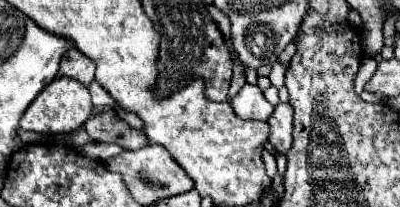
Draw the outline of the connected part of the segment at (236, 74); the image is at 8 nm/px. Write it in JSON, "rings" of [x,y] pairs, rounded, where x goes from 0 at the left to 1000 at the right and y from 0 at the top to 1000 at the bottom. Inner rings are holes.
{"rings":[[[593,295],[583,324],[588,324],[588,343],[583,343],[583,401],[578,401],[578,430],[573,430],[573,469],[568,469],[568,488],[573,488],[573,498],[578,498],[583,459],[593,459],[593,440],[603,430],[603,411],[613,411],[613,353],[608,353],[613,314],[608,314],[603,295]]]}

